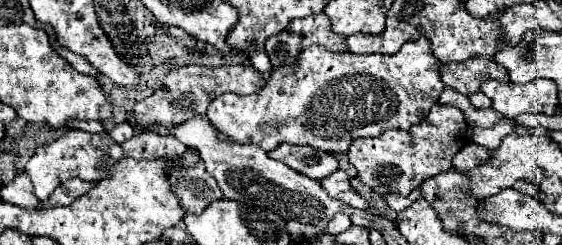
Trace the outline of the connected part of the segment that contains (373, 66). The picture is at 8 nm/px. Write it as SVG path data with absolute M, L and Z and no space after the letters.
M419 38L419 40L413 40L413 42L407 42L401 46L401 50L397 54L391 54L391 56L381 56L381 54L351 54L351 52L341 52L341 54L333 54L331 50L325 50L323 46L313 46L309 50L303 50L297 58L295 64L291 66L277 66L273 68L271 72L271 80L255 94L249 94L249 96L239 96L239 94L221 94L217 96L211 104L209 104L209 110L207 110L207 118L213 122L213 126L217 126L219 134L227 140L235 140L235 142L251 142L251 144L257 144L261 146L265 152L271 152L275 150L279 144L309 144L313 148L319 148L323 152L343 152L347 154L351 142L355 138L361 138L361 136L377 136L381 132L385 132L387 128L401 128L401 130L409 130L413 124L419 124L427 114L429 114L429 108L439 100L445 84L441 82L441 64L437 62L437 58L431 54L431 42L427 38Z

